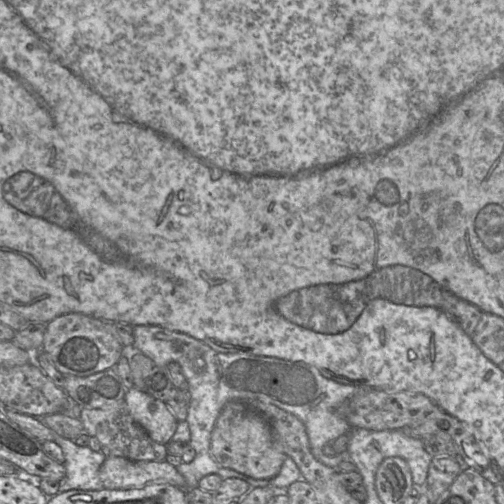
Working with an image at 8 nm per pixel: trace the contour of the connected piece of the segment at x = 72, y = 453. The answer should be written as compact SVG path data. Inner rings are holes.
M56 437L55 443L64 453L63 465L66 469L65 477L60 480L59 492L103 489L100 468L107 457L101 451L95 452L88 446L78 446L73 440L63 437Z

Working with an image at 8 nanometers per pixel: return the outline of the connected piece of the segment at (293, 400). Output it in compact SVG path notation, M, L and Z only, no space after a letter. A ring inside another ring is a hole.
M133 326L133 335L133 352L146 355L155 366L178 363L189 384L191 401L186 421L191 434L190 446L196 456L191 462L175 467L185 478L187 489L198 487L199 481L210 474L219 475L223 480L235 477L247 480L246 475L220 466L210 452L216 420L230 401L257 399L295 415L304 423L312 453L317 459L321 448L338 438L343 431L349 432L352 428L343 416L342 408L358 387L329 379L305 362L248 353L217 352L187 334L160 326Z

